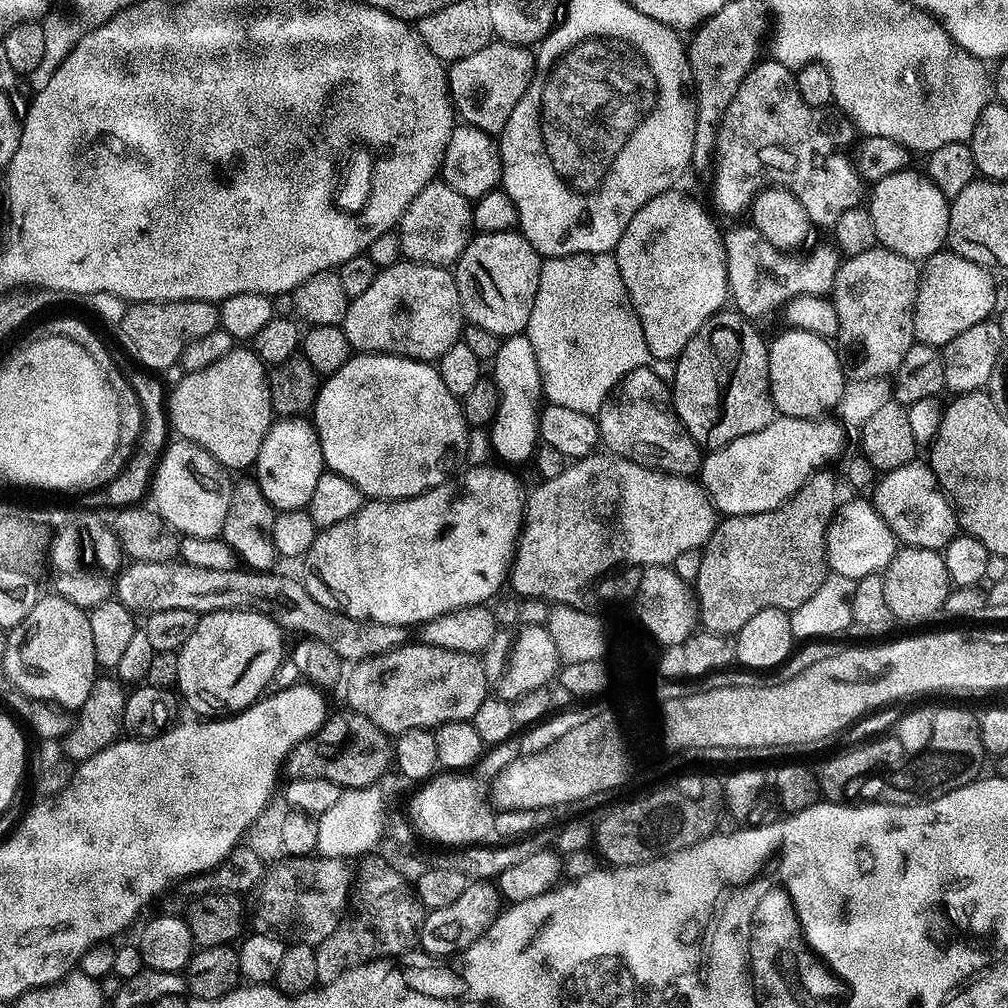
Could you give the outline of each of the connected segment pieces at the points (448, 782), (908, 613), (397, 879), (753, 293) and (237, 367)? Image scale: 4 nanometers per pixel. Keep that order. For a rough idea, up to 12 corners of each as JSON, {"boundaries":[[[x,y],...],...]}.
{"boundaries":[[[439,771],[406,808],[413,833],[443,849],[497,843],[486,788]],[[901,547],[882,575],[897,621],[944,612],[937,549]],[[379,855],[315,945],[318,981],[417,947],[426,909]],[[751,226],[723,233],[735,311],[760,322],[794,296],[828,296],[831,243],[805,260]],[[233,347],[184,374],[175,435],[251,469],[274,422],[266,366]]]}

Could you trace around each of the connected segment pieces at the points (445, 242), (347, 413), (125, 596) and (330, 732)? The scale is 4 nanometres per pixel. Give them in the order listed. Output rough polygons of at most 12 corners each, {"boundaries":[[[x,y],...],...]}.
{"boundaries":[[[423,188],[398,225],[400,255],[455,265],[474,235],[470,201]],[[353,354],[310,420],[373,500],[449,475],[468,440],[439,367]],[[179,559],[132,562],[114,596],[133,614],[261,612],[355,662],[405,625],[326,610],[292,576]],[[333,711],[282,761],[288,780],[369,787],[390,768],[370,718]]]}

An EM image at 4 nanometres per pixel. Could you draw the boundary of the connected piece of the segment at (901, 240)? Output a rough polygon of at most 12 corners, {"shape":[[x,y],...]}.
{"shape":[[895,172],[866,207],[879,247],[923,262],[945,247],[949,197]]}

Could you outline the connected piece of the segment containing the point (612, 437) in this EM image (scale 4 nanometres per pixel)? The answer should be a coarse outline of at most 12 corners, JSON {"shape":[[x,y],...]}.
{"shape":[[652,366],[630,370],[598,413],[613,456],[695,477],[702,449]]}

